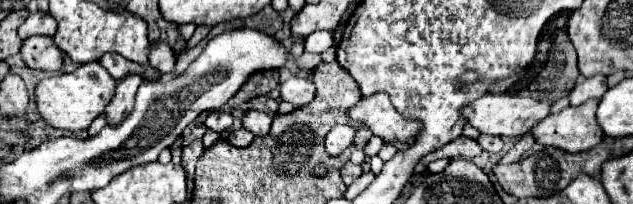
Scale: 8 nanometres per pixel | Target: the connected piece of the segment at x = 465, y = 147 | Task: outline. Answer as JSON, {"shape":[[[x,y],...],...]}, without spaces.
{"shape":[[[458,136],[456,140],[452,140],[450,144],[446,144],[444,148],[440,148],[440,150],[436,150],[436,152],[430,152],[428,156],[424,156],[422,158],[422,162],[424,164],[430,164],[430,162],[434,162],[434,160],[438,160],[438,158],[448,158],[448,160],[452,160],[452,158],[474,158],[474,156],[480,156],[482,154],[482,148],[476,144],[476,140],[472,140],[472,138],[466,138],[466,136]]]}

